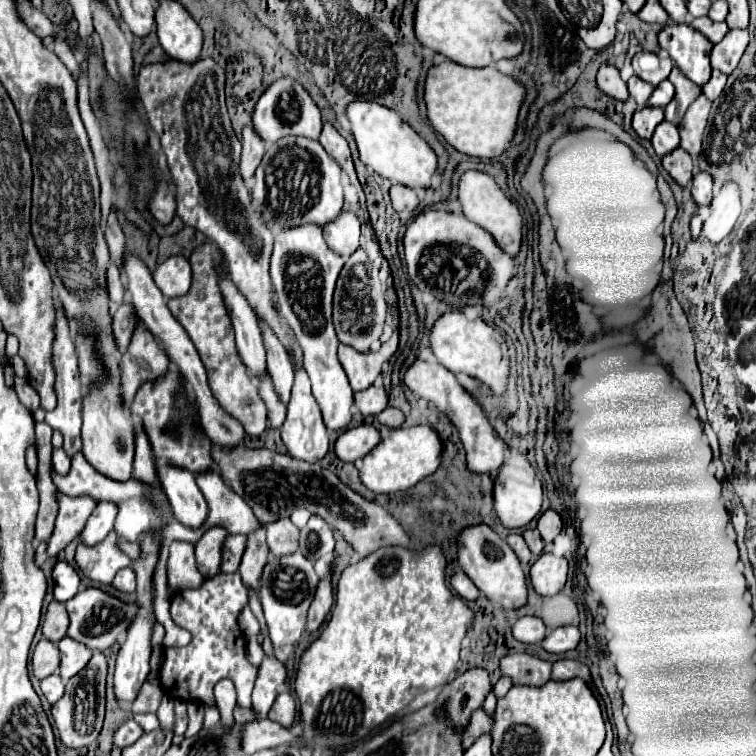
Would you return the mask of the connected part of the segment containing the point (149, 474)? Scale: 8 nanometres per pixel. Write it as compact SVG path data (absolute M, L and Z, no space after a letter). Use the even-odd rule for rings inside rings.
M134 417L134 431L136 431L136 457L134 457L134 475L136 479L144 481L144 483L156 483L156 465L154 465L154 455L152 455L152 447L150 441L144 433L142 421L138 417Z

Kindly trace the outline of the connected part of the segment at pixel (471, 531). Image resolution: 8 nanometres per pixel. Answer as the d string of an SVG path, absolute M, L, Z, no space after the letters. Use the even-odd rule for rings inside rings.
M472 525L464 527L460 531L458 539L458 565L464 569L464 573L470 577L470 581L492 599L492 603L498 603L502 609L518 609L526 603L526 577L520 567L520 561L516 553L508 547L508 543L492 531L488 525Z

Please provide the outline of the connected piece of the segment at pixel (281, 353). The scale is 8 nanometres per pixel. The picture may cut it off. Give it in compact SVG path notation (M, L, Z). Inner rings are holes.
M256 317L256 319L258 319L258 327L260 327L262 335L264 335L264 347L268 351L268 371L272 375L274 387L276 387L280 399L284 403L288 403L290 389L292 389L292 381L294 381L292 363L288 359L288 353L286 353L284 345L280 343L280 339L276 339L276 335L268 327L268 323L262 317Z

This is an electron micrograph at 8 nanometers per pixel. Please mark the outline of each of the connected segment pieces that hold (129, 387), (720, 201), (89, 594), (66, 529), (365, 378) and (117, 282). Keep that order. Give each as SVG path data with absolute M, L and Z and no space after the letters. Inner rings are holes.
M142 325L136 329L128 351L122 355L122 395L128 407L137 390L160 375L166 375L170 359L160 349L156 337Z
M726 183L726 185L718 191L718 195L712 199L712 203L710 203L710 217L708 217L708 219L704 221L704 225L702 225L702 237L706 237L710 245L718 245L724 237L728 237L728 235L732 233L738 215L740 215L738 187L736 187L734 183Z
M88 587L88 589L78 591L70 601L66 601L66 609L70 615L68 635L84 643L92 651L94 649L106 651L108 647L112 647L118 641L120 631L128 631L128 623L132 621L132 615L136 615L136 603L124 603L118 597L98 587Z
M56 491L56 499L60 509L56 519L56 529L48 541L50 557L56 557L74 537L80 535L88 517L96 509L96 501L90 495L70 497L70 495L64 495L62 491Z
M348 345L338 347L338 359L354 391L362 391L374 383L374 379L382 371L382 363L388 359L386 349L390 351L390 345L384 349L380 347L378 351L368 351L368 353L360 353Z
M108 267L108 295L112 301L122 303L126 295L126 287L120 279L120 269L118 267Z

